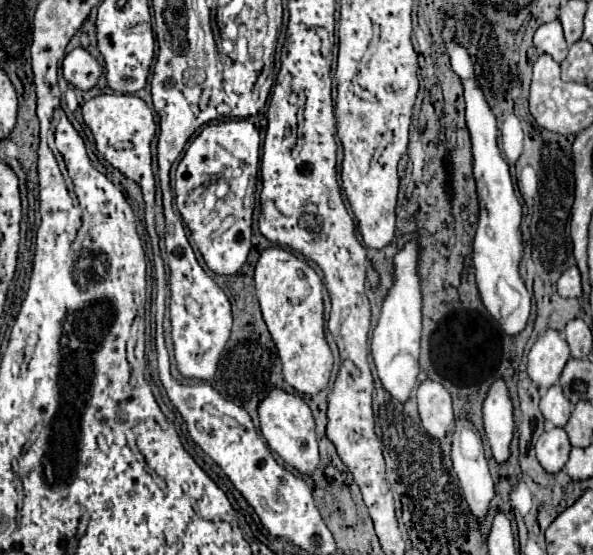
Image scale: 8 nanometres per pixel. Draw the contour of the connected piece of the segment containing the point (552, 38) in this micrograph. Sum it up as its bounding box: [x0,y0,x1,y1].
[534,21,568,63]

